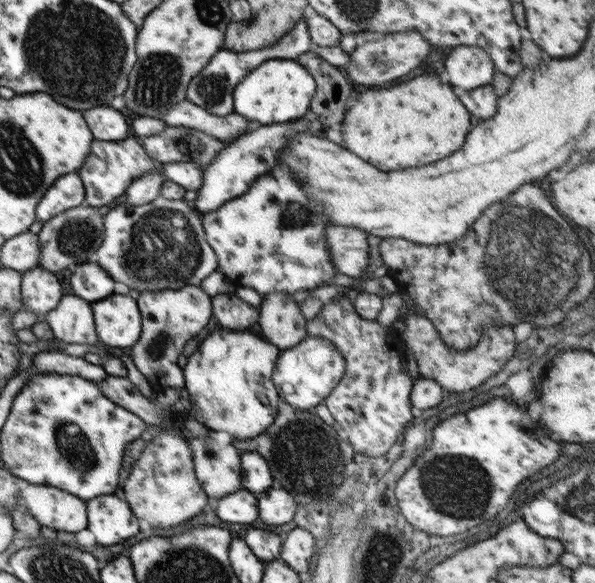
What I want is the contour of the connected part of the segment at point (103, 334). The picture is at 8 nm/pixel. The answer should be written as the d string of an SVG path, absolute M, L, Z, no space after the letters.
M114 293L91 303L96 333L108 347L132 348L142 331L142 315L137 302Z

